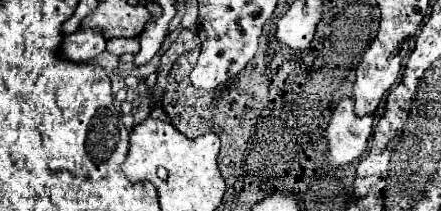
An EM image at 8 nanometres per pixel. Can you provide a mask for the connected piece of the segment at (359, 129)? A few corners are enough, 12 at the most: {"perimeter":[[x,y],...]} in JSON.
{"perimeter":[[353,98],[337,104],[326,129],[327,162],[361,158],[373,114],[357,116]]}

